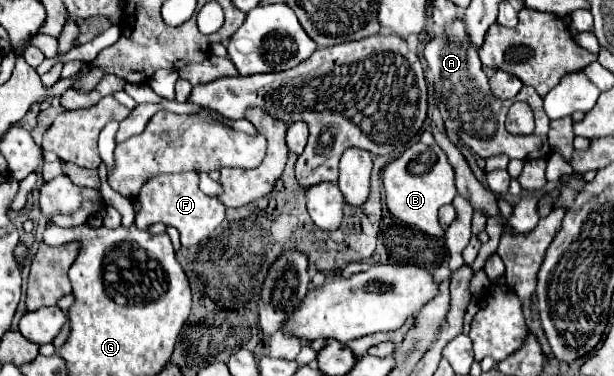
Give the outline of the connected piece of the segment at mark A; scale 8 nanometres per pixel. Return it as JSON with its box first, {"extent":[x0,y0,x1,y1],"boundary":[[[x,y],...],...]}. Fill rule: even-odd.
{"extent":[425,19,549,161],"boundary":[[[459,19],[451,27],[443,29],[443,35],[437,35],[435,39],[431,39],[427,43],[425,59],[427,59],[429,71],[433,75],[433,85],[435,85],[435,93],[441,103],[441,109],[445,109],[449,113],[451,123],[455,121],[461,141],[467,143],[479,157],[489,159],[493,155],[507,155],[509,159],[521,159],[521,161],[547,157],[545,141],[547,141],[549,117],[543,111],[543,99],[531,87],[523,87],[517,93],[517,97],[511,99],[511,103],[527,101],[531,105],[531,109],[535,109],[535,123],[537,123],[537,129],[531,135],[511,135],[505,129],[505,117],[507,117],[511,103],[499,101],[491,95],[487,77],[481,69],[477,49],[469,43],[463,23]]]}

